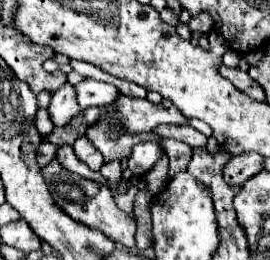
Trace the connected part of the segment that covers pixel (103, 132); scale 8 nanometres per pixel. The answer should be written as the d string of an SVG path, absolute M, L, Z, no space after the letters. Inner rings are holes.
M101 119L99 123L87 127L87 139L103 153L105 161L129 157L131 147L141 141L141 137L123 131L115 119Z

